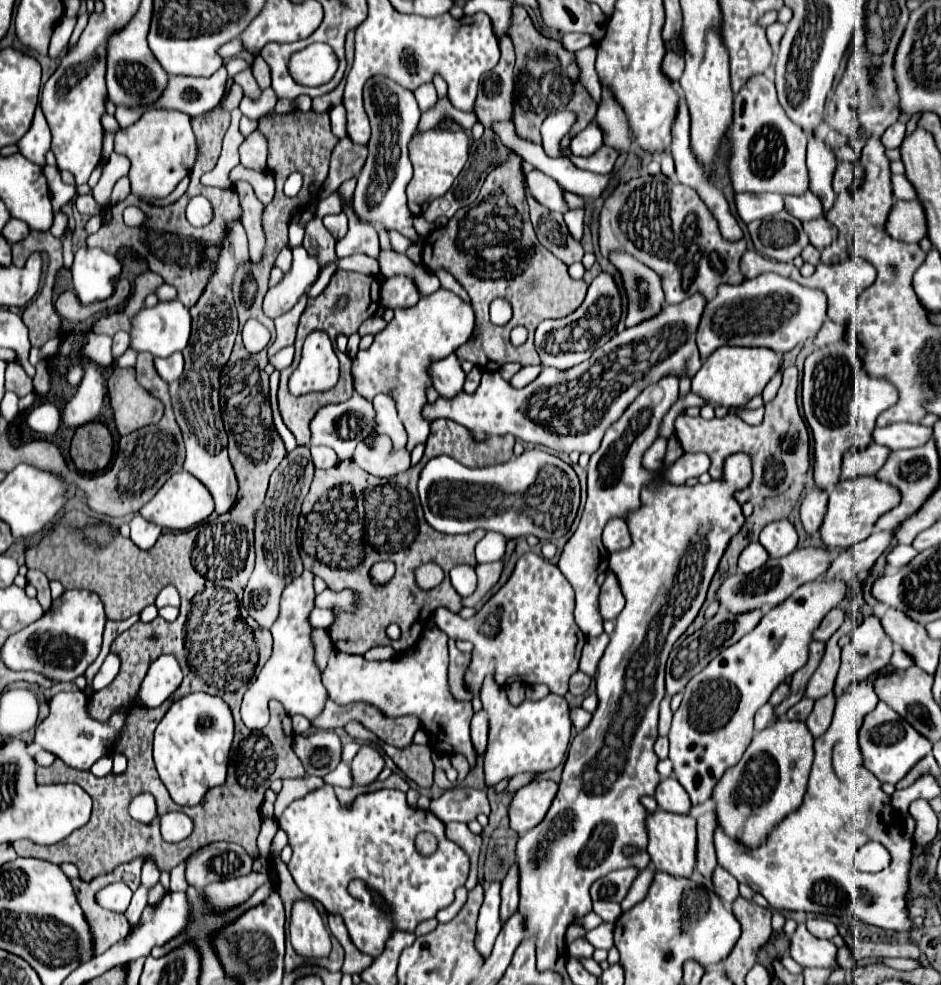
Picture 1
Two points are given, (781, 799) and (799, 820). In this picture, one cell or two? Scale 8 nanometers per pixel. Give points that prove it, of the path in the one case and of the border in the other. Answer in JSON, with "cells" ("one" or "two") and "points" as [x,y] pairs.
{"cells":"two","points":[[753,850],[763,847],[768,842],[769,836],[777,829],[777,826],[784,819],[787,819],[788,815],[797,811],[804,802],[814,756]]}

